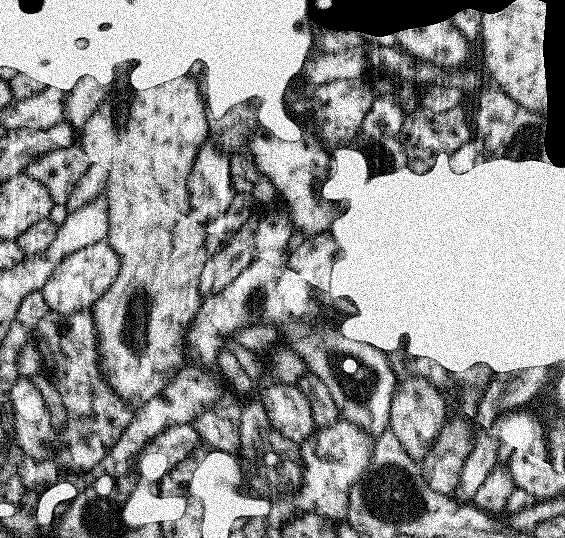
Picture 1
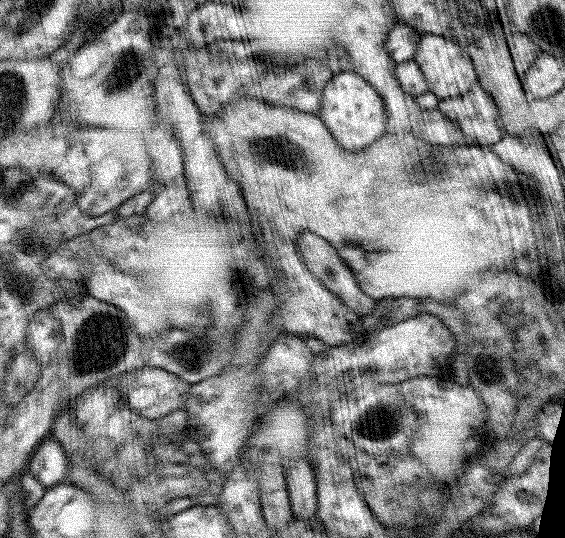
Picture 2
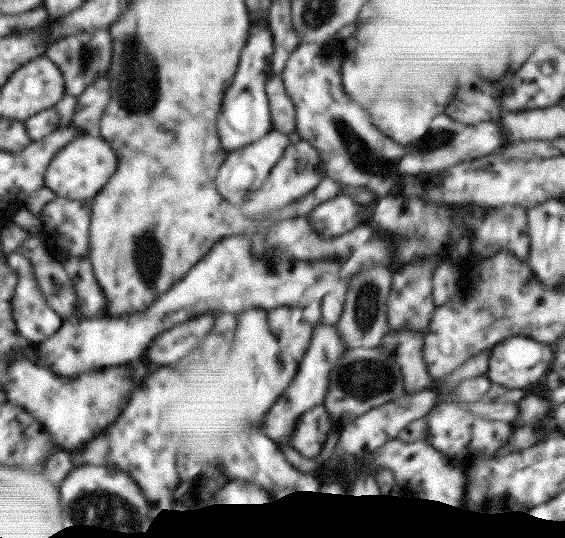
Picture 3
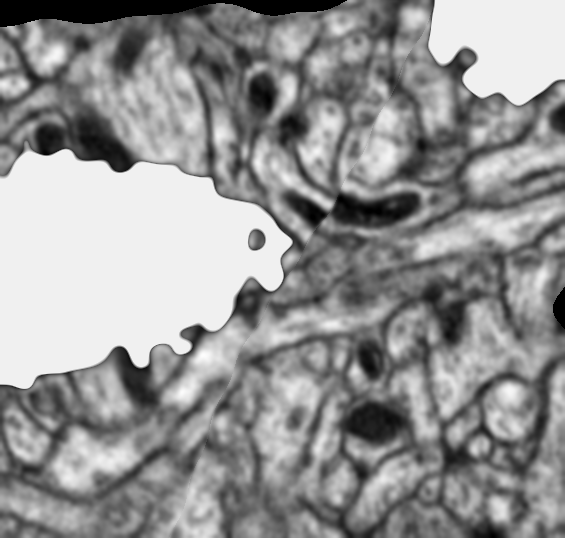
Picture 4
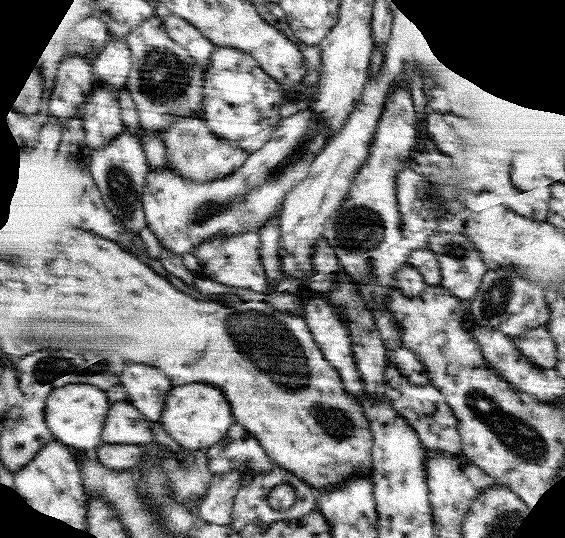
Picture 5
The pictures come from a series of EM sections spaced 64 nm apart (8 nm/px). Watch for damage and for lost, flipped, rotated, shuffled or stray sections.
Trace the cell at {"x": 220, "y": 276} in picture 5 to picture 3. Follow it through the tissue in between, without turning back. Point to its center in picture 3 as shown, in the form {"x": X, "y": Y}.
{"x": 301, "y": 168}

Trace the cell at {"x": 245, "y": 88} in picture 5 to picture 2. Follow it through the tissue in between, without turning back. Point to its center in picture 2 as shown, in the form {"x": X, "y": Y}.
{"x": 372, "y": 413}

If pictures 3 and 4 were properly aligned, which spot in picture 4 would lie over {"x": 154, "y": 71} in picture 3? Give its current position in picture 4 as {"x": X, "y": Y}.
{"x": 120, "y": 159}

